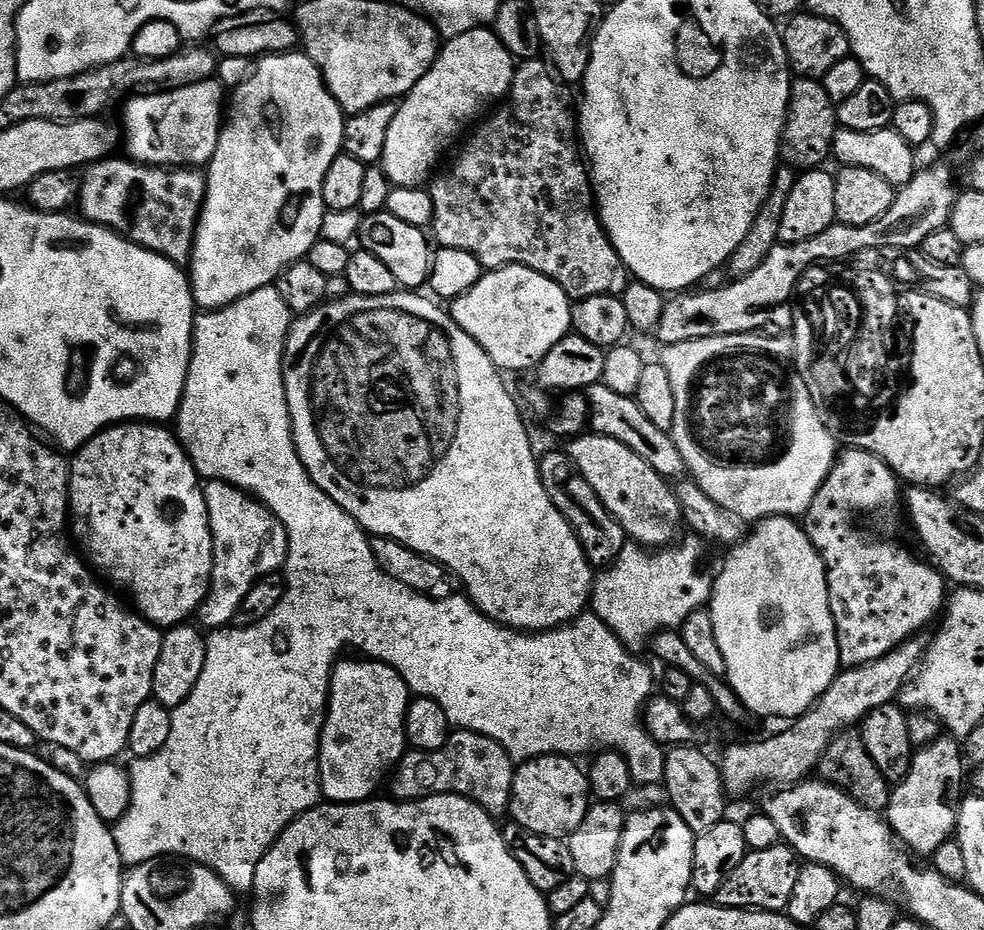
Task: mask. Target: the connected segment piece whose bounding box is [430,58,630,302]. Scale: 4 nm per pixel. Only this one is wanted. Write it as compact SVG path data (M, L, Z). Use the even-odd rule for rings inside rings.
M537 58L535 60L523 61L517 67L514 78L512 79L512 88L508 91L506 99L499 105L498 110L496 110L500 112L493 111L463 141L463 144L465 144L464 149L460 152L460 157L453 162L452 169L445 176L437 175L431 181L430 191L432 201L434 202L434 218L432 219L430 232L434 240L434 235L436 235L437 241L435 240L435 243L439 247L466 250L470 254L474 254L474 258L478 258L478 262L485 270L505 268L511 264L521 264L530 270L538 270L538 274L546 274L546 278L558 282L558 286L562 286L564 293L573 302L585 300L586 298L594 298L595 296L623 297L630 283L630 273L626 265L622 262L618 250L614 250L610 238L604 232L604 224L600 220L600 213L596 207L596 197L592 187L590 168L586 163L585 157L582 155L582 141L578 135L578 100L577 97L576 100L572 97L572 92L573 89L565 84L543 59Z

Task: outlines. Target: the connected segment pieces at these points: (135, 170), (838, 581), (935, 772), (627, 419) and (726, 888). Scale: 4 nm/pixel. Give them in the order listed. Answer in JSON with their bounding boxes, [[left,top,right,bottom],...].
[[78,158,208,266],[806,446,950,670],[886,738,966,857],[586,382,685,482],[714,843,801,913]]

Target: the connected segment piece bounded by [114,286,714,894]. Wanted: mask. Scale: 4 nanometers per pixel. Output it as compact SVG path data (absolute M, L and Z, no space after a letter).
M273 286L254 290L254 294L246 294L246 298L242 298L226 308L201 311L192 335L192 361L188 367L188 378L184 387L184 397L180 403L180 411L174 417L175 431L178 433L180 444L192 460L196 473L205 481L221 480L227 484L233 484L235 488L241 488L248 495L255 496L261 504L265 504L268 510L278 518L278 522L282 522L282 526L288 535L288 559L284 561L282 569L282 579L286 587L282 602L276 607L274 614L270 614L270 618L266 618L249 628L239 629L236 635L240 636L212 634L207 637L206 666L202 666L198 686L194 686L190 698L186 698L186 702L182 702L182 706L171 709L170 742L166 742L166 746L157 756L151 756L145 760L136 760L133 763L132 770L130 768L132 801L128 803L128 809L123 818L115 821L114 824L118 854L123 858L125 865L145 864L161 858L179 858L184 862L206 866L217 872L228 885L237 886L236 884L240 884L241 889L239 888L239 891L241 893L243 893L242 891L245 894L251 893L258 862L262 862L262 858L266 858L266 854L274 846L276 839L302 813L308 812L321 803L320 735L324 729L332 669L341 659L342 653L340 651L344 647L357 648L360 651L357 653L363 654L367 659L379 660L382 664L389 664L406 682L408 691L413 697L433 700L438 702L438 706L442 706L442 710L446 710L446 718L452 723L453 729L477 732L494 742L498 742L508 751L508 755L512 757L513 761L527 762L537 760L539 756L580 758L576 756L590 751L591 748L596 748L595 750L624 750L624 747L629 744L632 747L630 756L634 761L632 764L633 781L637 785L663 785L666 762L668 761L665 749L648 733L647 727L642 723L642 717L654 696L652 687L655 684L657 687L658 680L657 677L656 680L652 677L651 670L638 657L631 656L624 649L624 644L626 647L640 652L648 639L651 641L657 634L683 628L684 623L692 614L701 611L711 601L714 591L713 577L711 575L708 577L702 569L696 568L700 564L700 559L704 556L703 546L705 547L705 545L699 539L691 538L692 540L688 541L685 539L679 546L669 546L663 550L648 551L640 546L625 547L624 553L620 555L615 565L601 571L595 577L590 608L591 611L596 611L597 617L585 614L577 617L571 624L555 630L544 630L539 634L525 634L523 631L497 624L489 616L483 616L476 609L476 605L464 594L453 594L446 600L433 600L431 596L421 596L420 593L407 588L402 582L390 578L380 569L372 553L372 541L369 533L365 532L360 527L359 522L350 518L350 514L346 514L346 510L342 510L342 506L334 503L308 477L304 463L298 458L298 450L294 446L294 438L292 437L292 419L288 413L286 390L284 389L284 348L288 345L288 331L292 329L293 323L294 314L288 309L286 302L282 302L279 287Z

